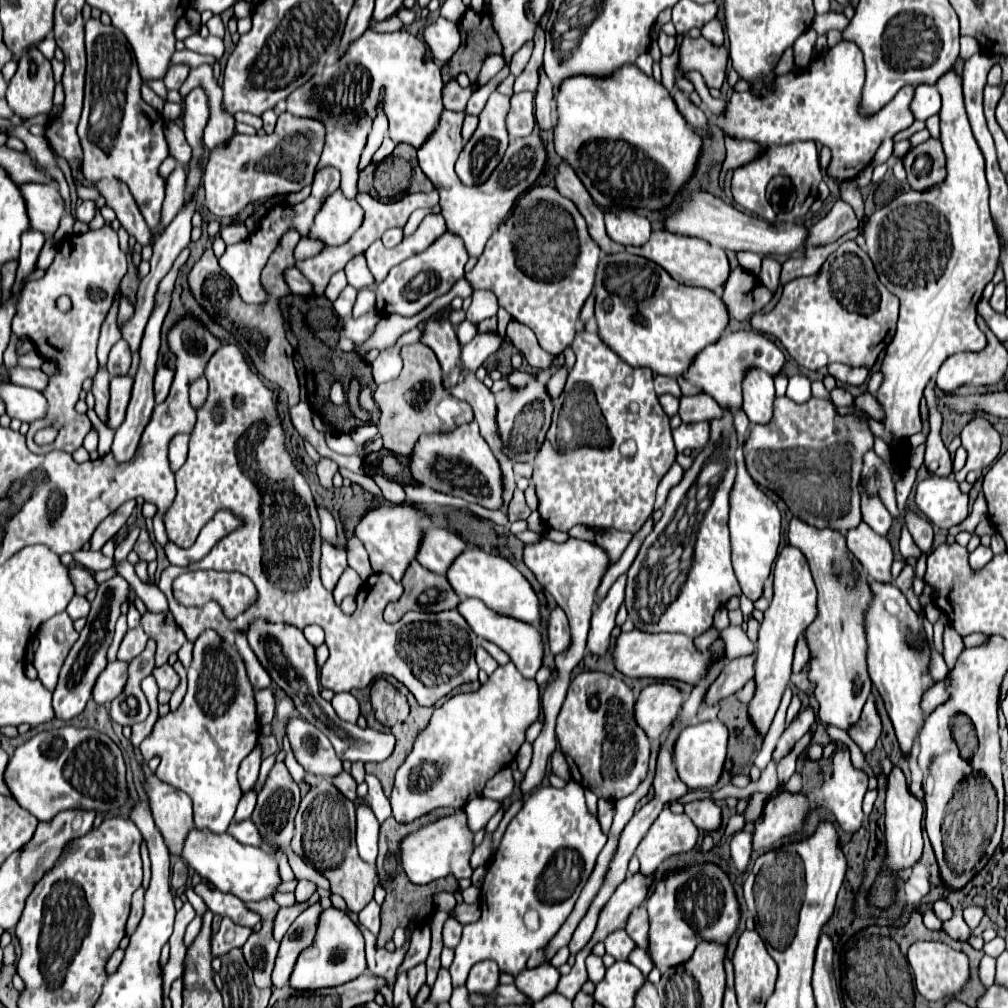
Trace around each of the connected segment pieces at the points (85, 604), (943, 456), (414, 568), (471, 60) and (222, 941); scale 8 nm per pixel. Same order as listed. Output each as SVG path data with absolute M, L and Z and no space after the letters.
M74 596L74 600L68 604L68 608L66 608L66 612L68 612L68 616L72 618L72 620L76 620L76 618L84 618L86 614L88 614L88 610L90 610L90 602L84 598L84 596Z
M932 380L926 386L926 390L924 390L924 398L926 398L928 410L930 410L930 434L926 438L926 458L924 458L924 466L934 476L950 476L950 472L952 472L952 458L950 458L950 452L946 450L942 438L940 438L942 414L938 412L936 388L938 388L936 386L936 380Z
M418 562L410 564L402 578L402 584L404 584L402 598L386 606L384 612L386 622L396 622L410 610L444 612L454 610L456 604L460 604L460 598L456 596L456 592L452 592L448 578L426 570Z
M466 8L466 12L464 12L464 16L462 16L462 20L458 22L458 30L466 30L464 32L464 42L462 42L462 46L458 48L458 52L452 56L452 60L442 68L442 82L444 84L448 84L450 80L454 80L458 74L468 74L470 76L470 82L474 84L476 82L476 78L478 78L478 74L480 74L480 68L482 68L482 64L484 64L484 60L490 56L490 54L494 54L494 52L502 52L502 42L500 42L500 38L498 38L498 34L496 34L496 30L494 30L494 26L492 26L492 16L490 14L482 14L482 12L476 12L474 8Z
M224 918L218 934L214 934L214 938L212 938L212 954L214 956L222 956L222 954L230 952L232 948L242 946L252 932L254 932L252 928L244 928L244 926L232 924L232 920Z

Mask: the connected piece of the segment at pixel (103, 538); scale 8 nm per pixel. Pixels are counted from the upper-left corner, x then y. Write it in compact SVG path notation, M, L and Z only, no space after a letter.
M134 500L122 504L116 512L112 512L112 516L108 516L108 518L96 528L96 532L92 534L92 540L90 540L92 550L100 550L112 536L118 534L118 530L120 530L120 528L126 524L126 520L130 518L134 506L136 506Z

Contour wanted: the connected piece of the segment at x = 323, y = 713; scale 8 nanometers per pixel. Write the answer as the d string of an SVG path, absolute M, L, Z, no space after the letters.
M254 620L248 628L248 644L260 664L266 668L270 678L294 700L296 710L306 718L310 724L314 724L318 730L322 730L340 760L350 762L384 762L396 744L396 738L388 732L378 732L374 728L360 728L358 724L350 724L338 718L332 704L326 702L320 696L320 670L316 664L316 648L304 638L304 632L292 624L268 624L268 620Z

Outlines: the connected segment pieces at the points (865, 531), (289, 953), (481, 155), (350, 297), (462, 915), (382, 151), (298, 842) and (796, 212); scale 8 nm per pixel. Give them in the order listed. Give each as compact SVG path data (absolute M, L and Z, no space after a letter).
M860 524L858 528L854 528L846 534L846 542L848 542L850 552L860 560L864 574L872 582L890 584L894 580L890 574L894 554L884 536L872 532L872 528L868 528L868 524Z
M316 902L314 906L304 910L288 928L284 940L280 942L280 952L272 972L272 982L276 988L288 984L288 976L292 976L292 968L296 966L296 956L300 956L300 952L308 948L308 944L312 944L312 940L316 938L316 922L320 922L320 912L322 906L320 902Z
M492 92L484 110L480 112L480 124L474 132L474 136L470 138L470 142L464 144L464 150L460 152L460 158L456 162L456 174L462 180L462 184L466 186L474 186L474 184L484 184L484 180L488 180L488 176L496 170L496 166L500 164L500 160L504 158L504 152L508 148L508 130L506 130L506 116L508 116L508 108L510 108L510 98L500 94L500 92Z
M346 286L342 290L342 294L338 296L338 300L334 302L334 312L340 316L340 318L346 318L352 314L352 308L354 308L354 302L356 302L356 290L352 286Z
M458 904L452 914L456 916L456 920L460 924L470 924L470 922L476 922L481 916L481 910L479 904L464 905Z
M386 136L386 138L384 138L384 142L382 142L382 146L376 150L376 154L374 154L372 162L374 162L374 164L378 164L380 160L384 160L384 158L386 158L386 156L388 156L388 154L394 150L394 146L396 146L396 144L394 144L394 142L392 142L392 140Z
M324 778L316 788L310 788L306 796L301 799L295 816L296 834L291 840L291 849L298 856L306 860L332 882L334 894L352 894L342 896L350 912L360 912L372 898L374 898L374 878L376 866L360 860L356 852L356 808L332 780Z
M796 142L796 144L784 144L784 146L768 146L762 148L762 152L750 160L744 166L738 166L734 170L734 178L732 178L732 196L734 202L740 204L746 212L764 218L768 222L776 222L778 216L772 210L772 206L766 200L766 186L772 180L772 176L776 174L784 174L790 176L790 180L794 182L796 188L796 204L792 208L792 212L788 212L786 218L800 218L808 212L808 208L812 206L812 202L818 198L818 184L822 182L822 170L818 164L818 148L814 142Z

